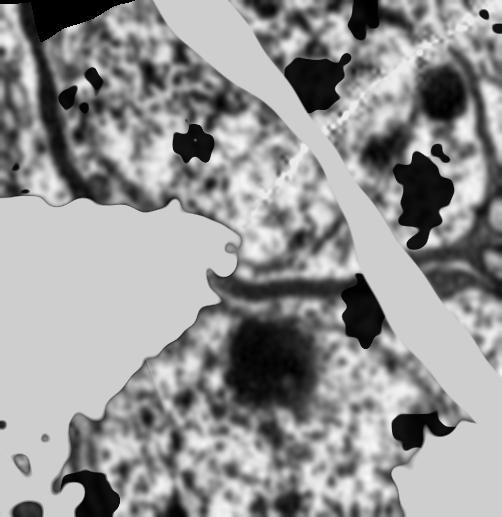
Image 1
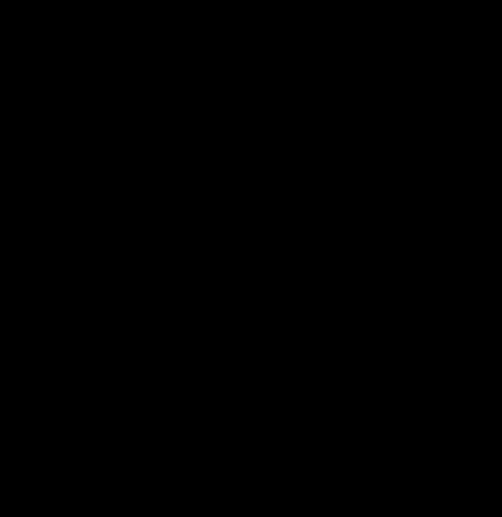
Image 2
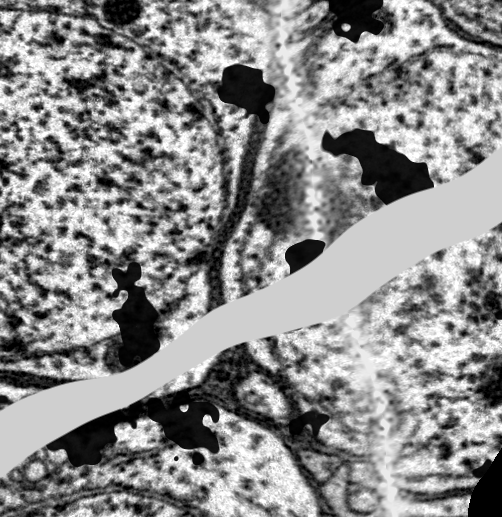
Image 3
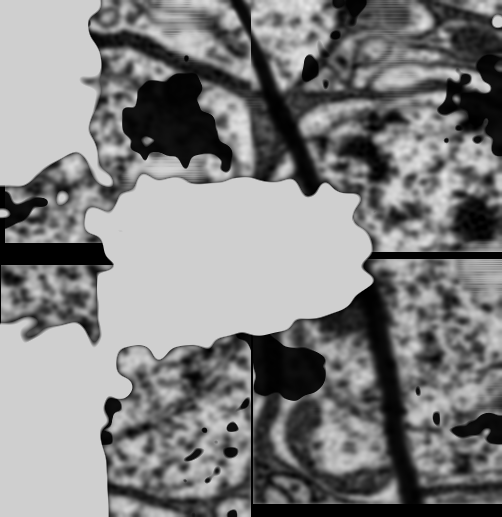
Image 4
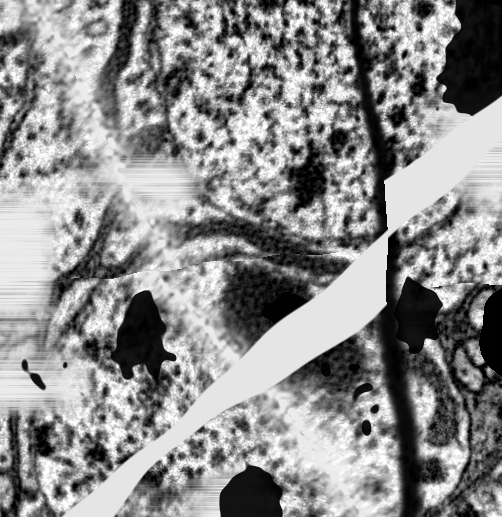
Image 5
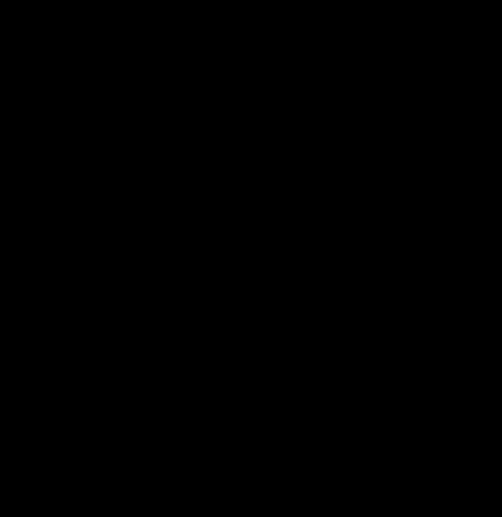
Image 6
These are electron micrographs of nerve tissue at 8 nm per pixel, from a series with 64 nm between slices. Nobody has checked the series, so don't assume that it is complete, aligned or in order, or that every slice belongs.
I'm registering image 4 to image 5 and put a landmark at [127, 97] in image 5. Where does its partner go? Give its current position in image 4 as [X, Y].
[144, 57]

